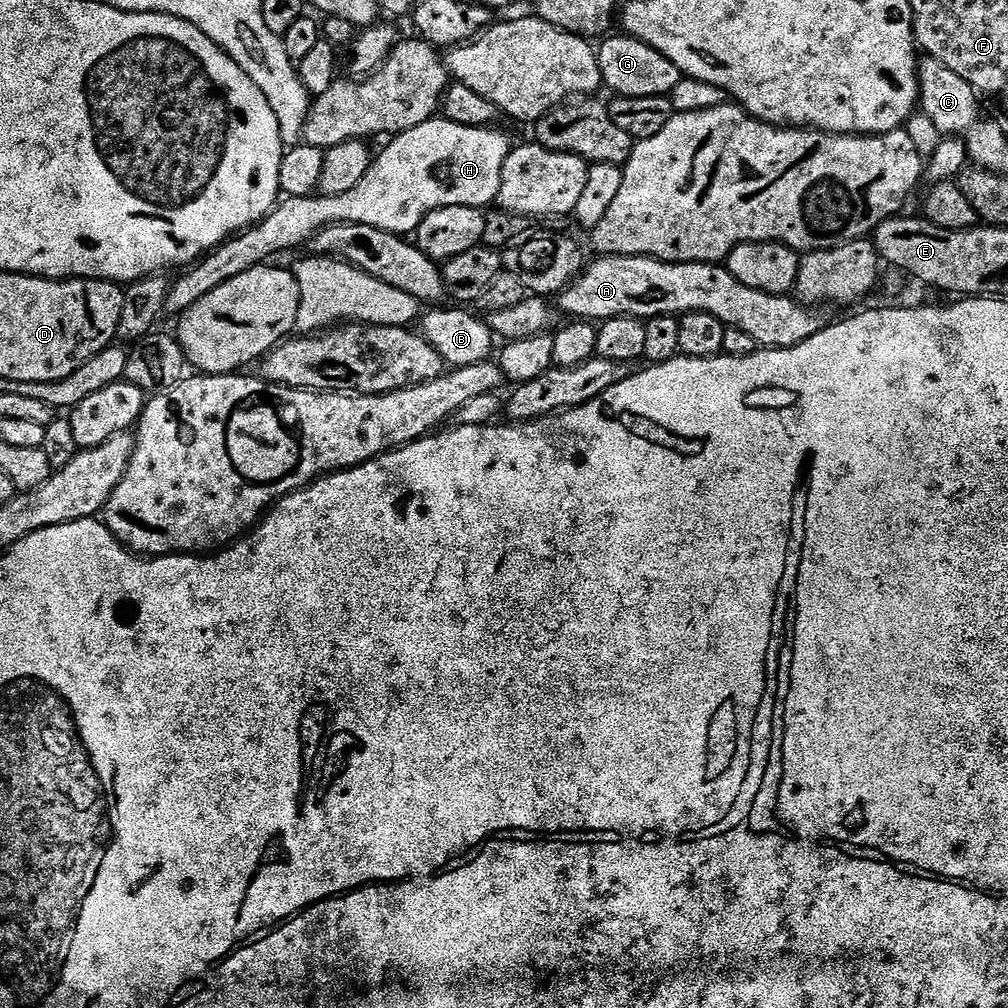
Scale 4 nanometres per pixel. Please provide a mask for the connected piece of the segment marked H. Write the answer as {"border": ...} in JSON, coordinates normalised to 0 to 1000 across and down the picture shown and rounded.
{"border":[[[430,117],[407,129],[390,134],[384,140],[386,143],[370,158],[367,169],[363,169],[359,181],[355,181],[351,188],[343,188],[343,192],[334,194],[311,192],[279,197],[257,222],[245,227],[241,232],[223,238],[218,245],[209,247],[186,268],[180,269],[178,271],[180,274],[176,278],[172,277],[167,287],[166,309],[175,310],[174,312],[186,310],[188,304],[192,304],[192,300],[208,292],[208,288],[220,284],[220,280],[228,280],[228,276],[236,276],[236,272],[244,268],[259,265],[263,260],[269,259],[266,258],[269,254],[292,245],[297,238],[307,239],[318,227],[325,226],[329,222],[358,222],[371,224],[380,230],[409,232],[419,220],[419,216],[423,216],[423,212],[436,206],[466,204],[483,207],[491,203],[492,193],[498,185],[498,165],[506,150],[506,142],[504,143],[503,137],[494,128],[492,125],[467,127],[439,117]]]}

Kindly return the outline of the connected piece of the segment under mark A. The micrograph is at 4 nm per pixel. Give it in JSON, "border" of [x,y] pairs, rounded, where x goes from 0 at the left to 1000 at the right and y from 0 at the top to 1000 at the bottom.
{"border":[[[595,254],[588,262],[586,259],[579,269],[555,291],[555,298],[554,306],[557,311],[562,310],[565,315],[584,319],[608,317],[610,313],[642,315],[674,314],[680,310],[708,312],[708,315],[712,315],[719,323],[740,327],[740,331],[745,331],[754,345],[787,345],[800,339],[800,335],[808,335],[808,331],[820,325],[823,320],[823,314],[817,311],[820,309],[816,305],[795,302],[785,293],[769,294],[756,288],[744,288],[744,284],[736,284],[736,280],[732,280],[732,276],[728,276],[728,272],[724,272],[721,265],[714,262],[664,262],[661,258],[651,258],[647,254]]]}

